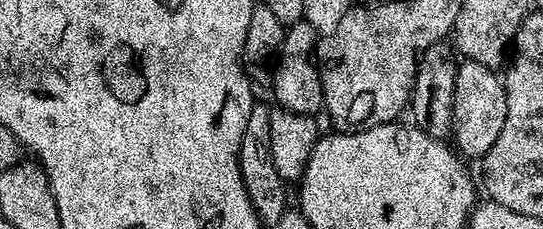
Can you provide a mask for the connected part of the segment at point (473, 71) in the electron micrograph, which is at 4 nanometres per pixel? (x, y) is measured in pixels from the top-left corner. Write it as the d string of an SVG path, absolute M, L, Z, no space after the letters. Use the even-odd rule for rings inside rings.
M463 60L456 71L456 95L452 103L453 144L463 158L481 159L500 139L506 114L506 86L495 70L475 61Z

